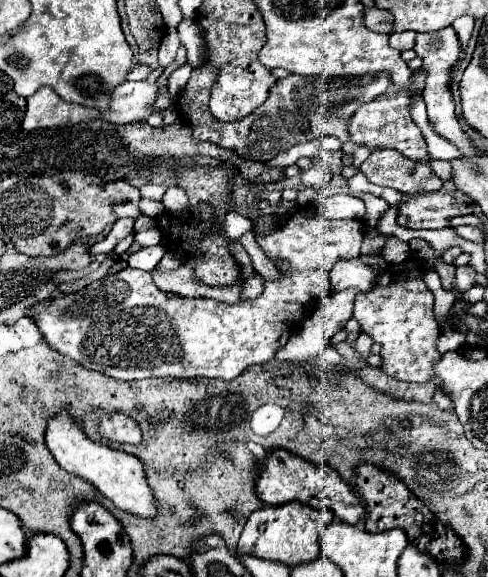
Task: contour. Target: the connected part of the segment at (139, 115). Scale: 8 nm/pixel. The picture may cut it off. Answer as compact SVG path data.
M142 80L142 82L124 82L112 92L110 112L104 116L114 124L130 124L130 122L146 122L148 116L160 112L154 108L158 98L158 82Z

